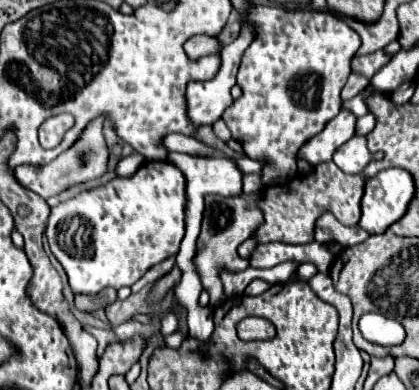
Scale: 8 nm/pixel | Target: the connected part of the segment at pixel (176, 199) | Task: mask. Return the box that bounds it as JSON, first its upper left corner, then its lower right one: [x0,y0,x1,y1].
[46,161,186,293]

